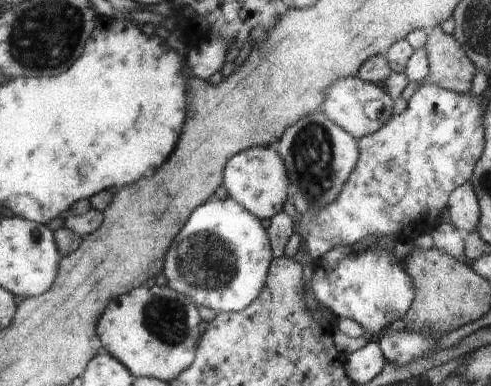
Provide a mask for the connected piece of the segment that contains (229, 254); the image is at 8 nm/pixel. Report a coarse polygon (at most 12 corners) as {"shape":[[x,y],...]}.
{"shape":[[233,198],[193,213],[167,286],[243,312],[271,261],[259,218]]}

